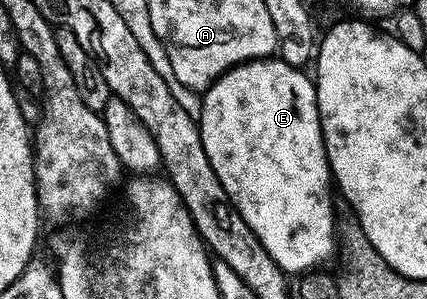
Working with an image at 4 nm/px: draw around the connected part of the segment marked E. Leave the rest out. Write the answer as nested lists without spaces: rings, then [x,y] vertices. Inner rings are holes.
[[[279,56],[260,57],[256,61],[244,61],[241,65],[227,69],[213,85],[203,90],[204,102],[200,105],[198,112],[198,124],[202,135],[202,147],[206,151],[206,159],[210,159],[210,167],[214,167],[214,175],[222,183],[226,195],[231,199],[233,207],[242,215],[246,227],[254,231],[254,235],[266,247],[270,259],[278,263],[278,267],[283,269],[285,274],[303,275],[309,271],[320,267],[323,261],[328,261],[338,249],[338,237],[336,232],[336,211],[334,208],[334,182],[332,179],[332,169],[328,166],[328,152],[324,146],[324,136],[320,126],[320,112],[316,102],[316,82],[311,76],[304,74],[303,68],[281,61]]]

